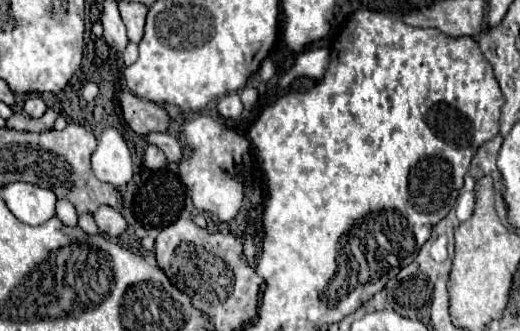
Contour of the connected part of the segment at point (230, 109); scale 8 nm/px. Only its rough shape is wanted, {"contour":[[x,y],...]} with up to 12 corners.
{"contour":[[239,92],[219,100],[217,112],[237,120],[243,112]]}

